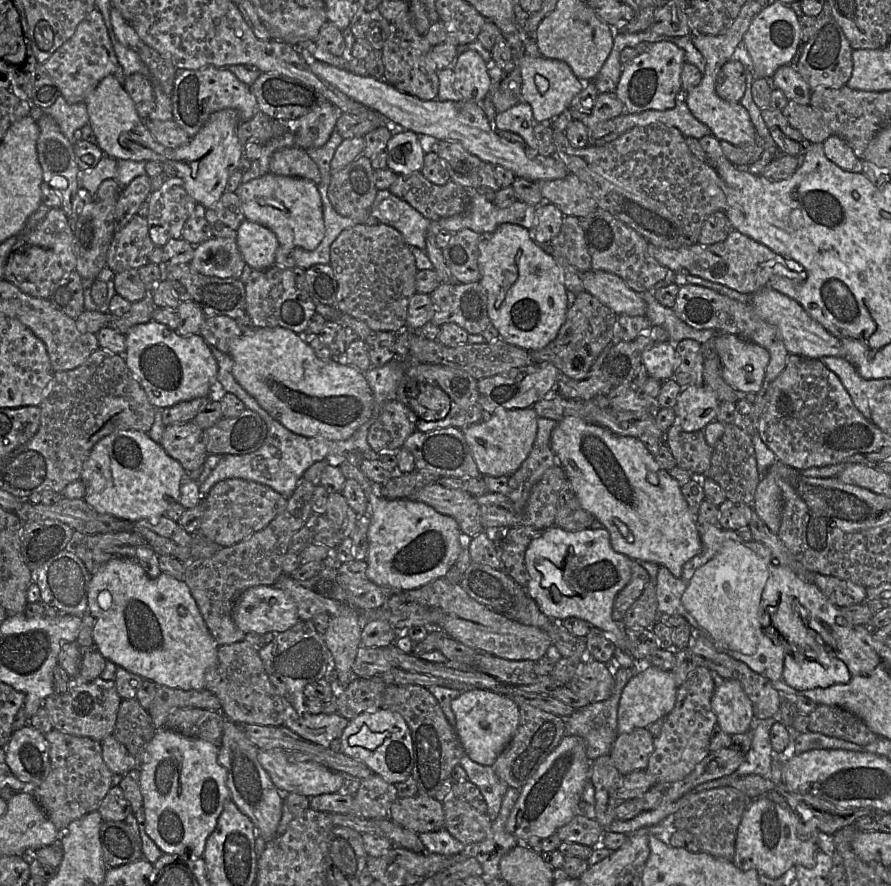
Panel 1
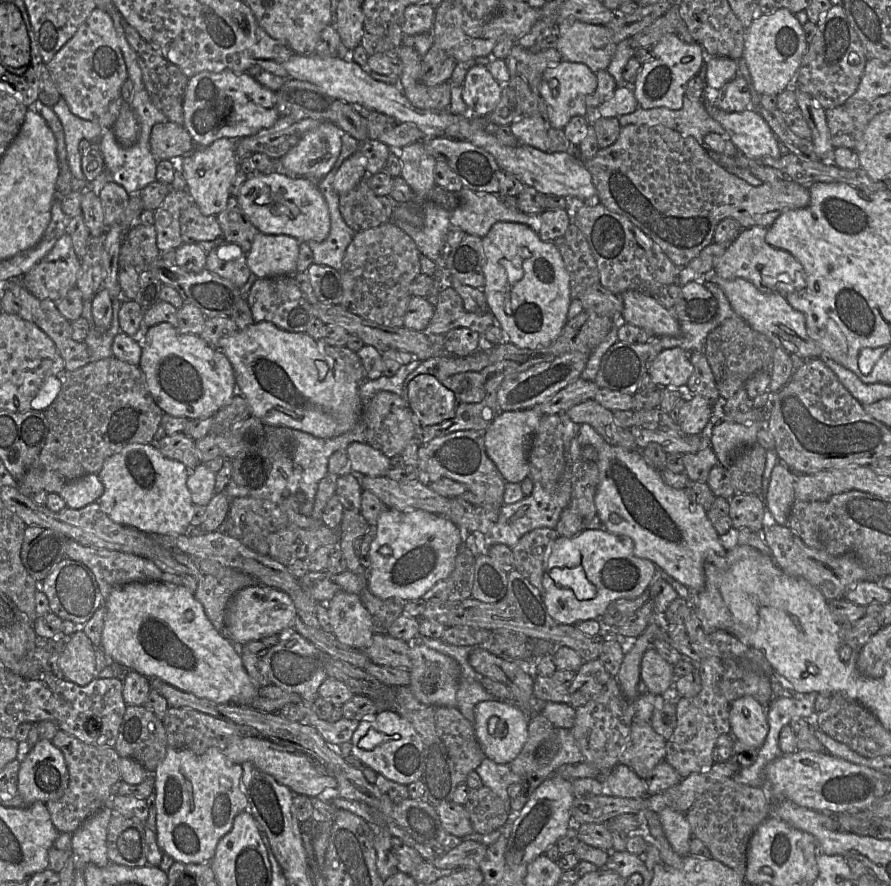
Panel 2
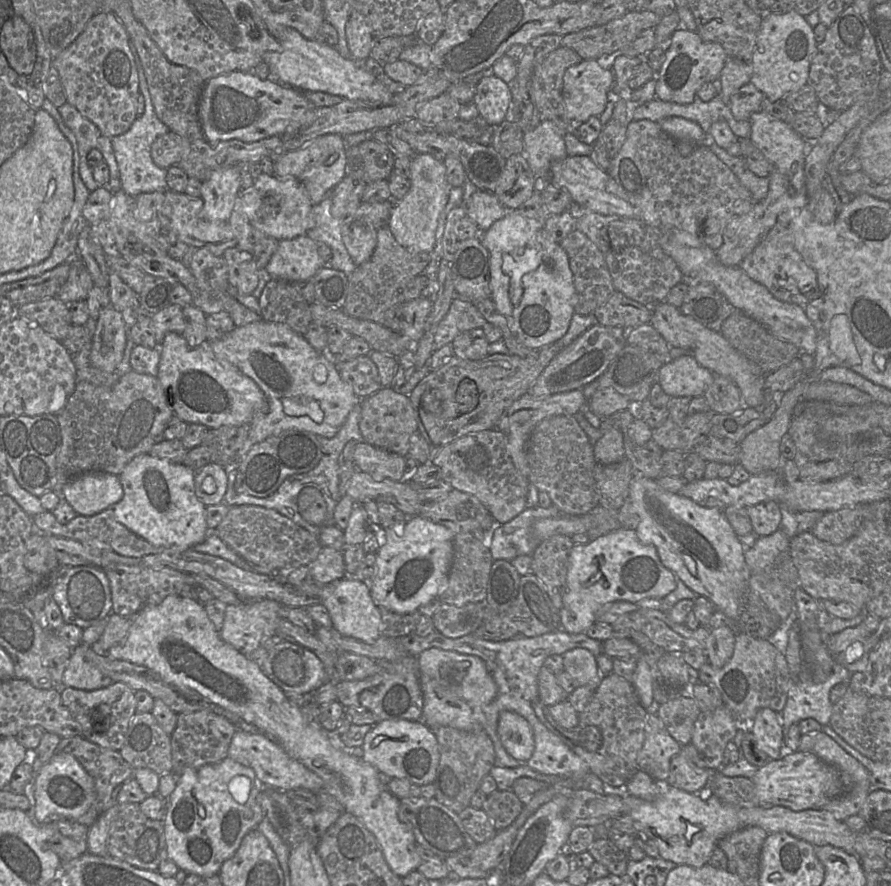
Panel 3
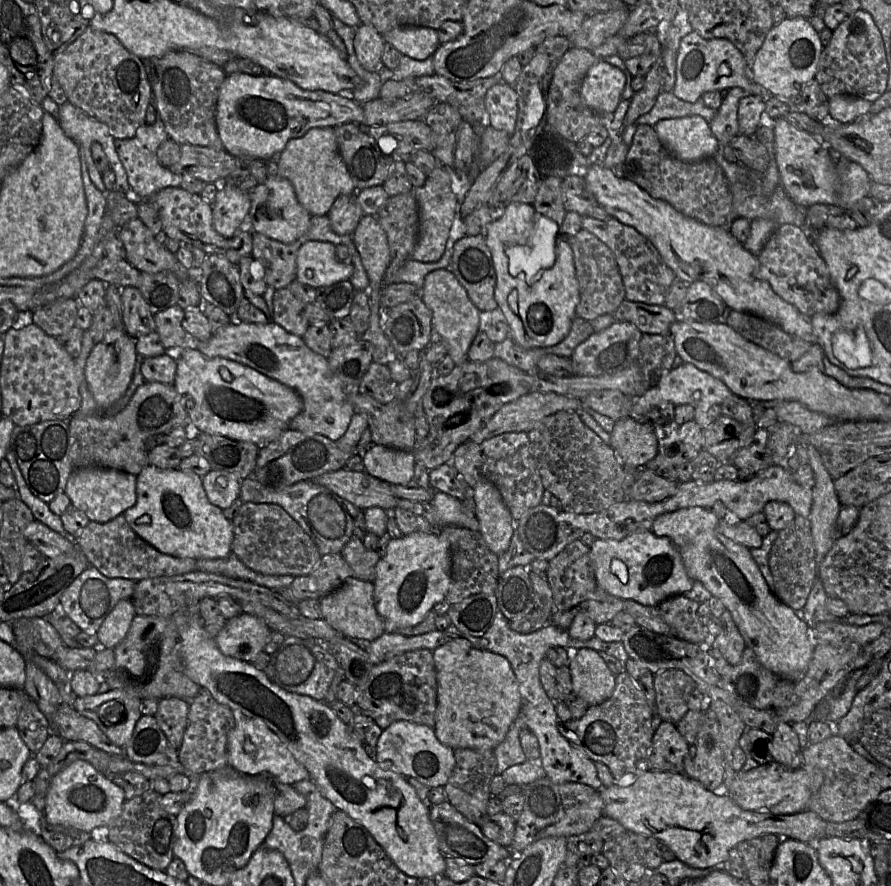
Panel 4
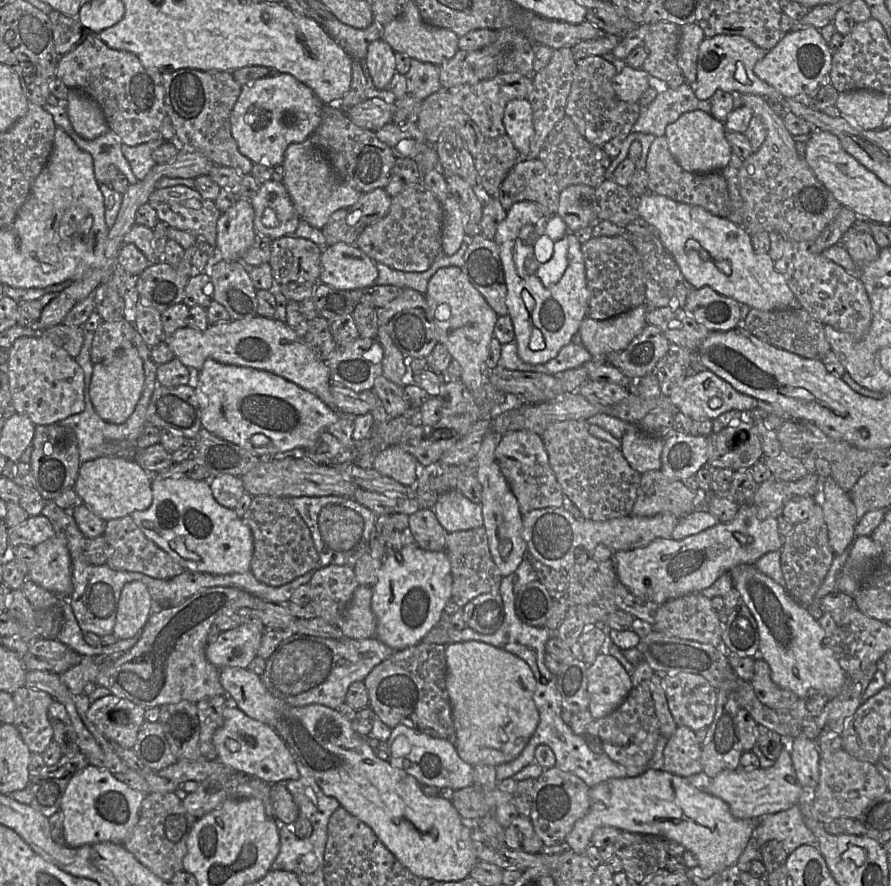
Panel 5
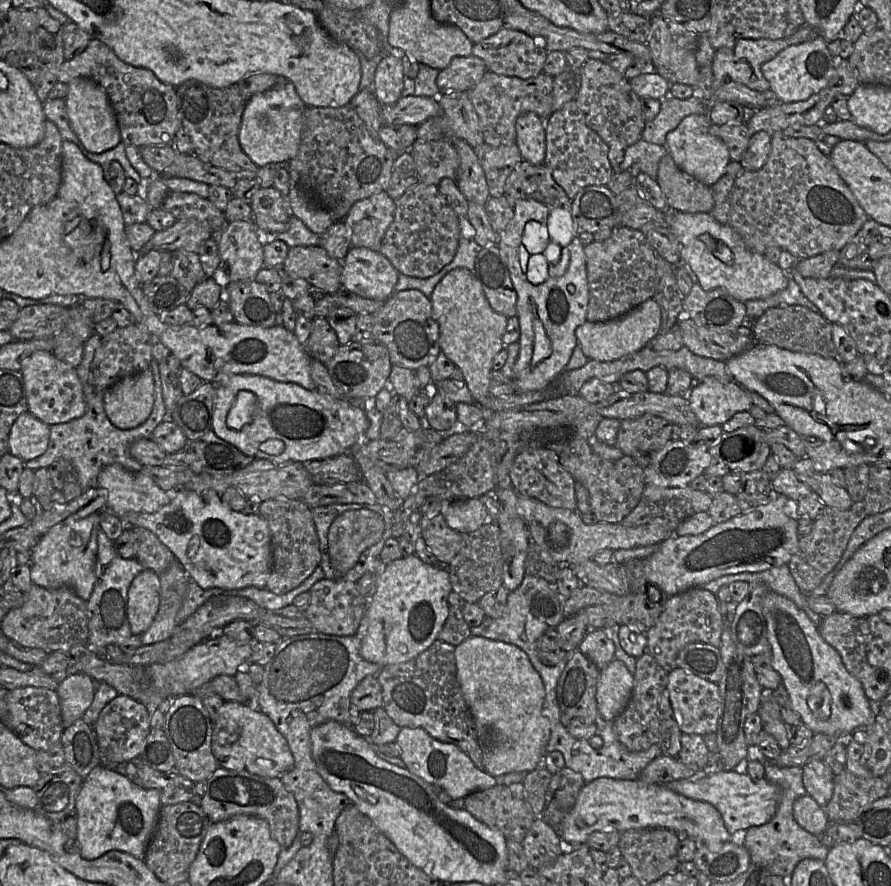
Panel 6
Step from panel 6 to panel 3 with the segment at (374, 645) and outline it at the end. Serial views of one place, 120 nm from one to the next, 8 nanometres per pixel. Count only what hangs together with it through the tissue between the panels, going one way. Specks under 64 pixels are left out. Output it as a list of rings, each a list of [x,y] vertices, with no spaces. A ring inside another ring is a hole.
[[[419,515],[385,529],[370,581],[373,603],[397,614],[411,614],[437,598],[447,584],[453,559],[455,534],[447,527]]]

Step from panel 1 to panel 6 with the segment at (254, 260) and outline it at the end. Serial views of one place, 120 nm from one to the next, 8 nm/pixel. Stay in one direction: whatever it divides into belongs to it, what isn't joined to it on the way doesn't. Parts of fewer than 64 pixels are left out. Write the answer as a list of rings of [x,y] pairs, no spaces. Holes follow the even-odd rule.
[[[351,247],[341,266],[342,290],[383,303],[395,293],[399,272],[380,252]]]

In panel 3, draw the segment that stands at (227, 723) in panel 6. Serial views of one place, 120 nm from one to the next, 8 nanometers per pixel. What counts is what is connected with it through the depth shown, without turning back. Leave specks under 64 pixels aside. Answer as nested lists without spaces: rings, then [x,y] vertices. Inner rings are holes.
[[[241,729],[233,735],[228,757],[235,762],[251,768],[264,787],[280,791],[304,788],[312,792],[324,790],[323,780],[302,763],[292,758],[278,743],[256,729]]]

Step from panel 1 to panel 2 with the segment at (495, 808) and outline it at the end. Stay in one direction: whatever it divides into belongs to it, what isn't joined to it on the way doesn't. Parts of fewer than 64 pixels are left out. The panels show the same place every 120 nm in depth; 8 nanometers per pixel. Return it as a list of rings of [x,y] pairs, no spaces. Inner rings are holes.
[[[485,758],[475,770],[481,777],[483,786],[490,788],[504,802],[510,804],[508,787],[513,783],[521,783],[522,778],[511,771],[508,764],[498,764]]]

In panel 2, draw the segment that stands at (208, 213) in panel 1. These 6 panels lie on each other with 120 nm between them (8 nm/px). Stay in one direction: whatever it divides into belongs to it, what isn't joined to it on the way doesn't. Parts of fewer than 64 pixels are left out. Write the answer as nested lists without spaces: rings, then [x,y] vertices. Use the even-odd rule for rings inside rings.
[[[236,196],[229,197],[226,208],[216,218],[225,240],[239,245],[247,254],[259,231],[245,216]]]

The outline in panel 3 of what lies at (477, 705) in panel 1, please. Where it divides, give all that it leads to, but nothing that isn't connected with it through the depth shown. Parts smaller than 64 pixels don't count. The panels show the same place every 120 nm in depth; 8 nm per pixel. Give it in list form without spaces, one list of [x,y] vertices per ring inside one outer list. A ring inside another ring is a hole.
[[[501,711],[498,717],[498,737],[508,754],[527,762],[533,755],[535,741],[529,723],[511,711]]]

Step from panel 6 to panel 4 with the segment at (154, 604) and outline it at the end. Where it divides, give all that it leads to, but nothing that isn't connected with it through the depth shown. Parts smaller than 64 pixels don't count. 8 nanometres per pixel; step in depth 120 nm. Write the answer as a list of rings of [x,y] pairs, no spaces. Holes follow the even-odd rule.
[[[121,599],[97,631],[99,643],[93,648],[97,651],[101,649],[101,646],[115,648],[126,637],[135,616],[132,601]]]

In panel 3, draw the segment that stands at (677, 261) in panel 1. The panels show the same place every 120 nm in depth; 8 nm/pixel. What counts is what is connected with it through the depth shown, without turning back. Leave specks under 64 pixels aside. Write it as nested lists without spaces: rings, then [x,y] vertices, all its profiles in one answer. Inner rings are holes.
[[[776,223],[755,249],[742,260],[739,267],[781,301],[803,308],[820,296],[816,273],[796,250],[788,223]]]

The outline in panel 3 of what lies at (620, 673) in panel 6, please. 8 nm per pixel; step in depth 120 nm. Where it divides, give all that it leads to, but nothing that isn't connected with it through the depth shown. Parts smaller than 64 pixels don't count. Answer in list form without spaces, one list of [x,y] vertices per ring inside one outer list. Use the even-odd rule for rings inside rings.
[[[583,648],[568,650],[563,655],[563,671],[580,686],[596,689],[603,676],[596,662],[596,655]]]

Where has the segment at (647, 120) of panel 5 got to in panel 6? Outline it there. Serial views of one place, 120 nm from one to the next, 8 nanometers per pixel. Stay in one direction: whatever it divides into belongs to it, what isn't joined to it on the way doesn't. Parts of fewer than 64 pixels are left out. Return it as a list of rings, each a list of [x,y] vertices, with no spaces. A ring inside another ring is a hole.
[[[698,93],[688,99],[677,99],[670,95],[661,100],[659,114],[645,123],[642,139],[647,142],[666,146],[667,134],[677,128],[681,121],[692,114],[706,115],[705,101]]]

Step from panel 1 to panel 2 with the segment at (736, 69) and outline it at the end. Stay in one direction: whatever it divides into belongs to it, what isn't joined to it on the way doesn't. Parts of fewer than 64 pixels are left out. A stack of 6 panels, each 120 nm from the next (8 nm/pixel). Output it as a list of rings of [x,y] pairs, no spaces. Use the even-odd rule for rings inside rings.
[[[739,74],[719,90],[706,86],[705,98],[719,109],[729,113],[752,109],[747,80]]]

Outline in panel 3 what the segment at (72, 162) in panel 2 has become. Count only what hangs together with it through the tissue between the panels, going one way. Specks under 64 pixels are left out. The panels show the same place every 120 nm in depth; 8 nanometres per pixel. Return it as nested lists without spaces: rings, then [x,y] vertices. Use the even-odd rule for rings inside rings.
[[[66,102],[58,109],[65,125],[73,132],[78,143],[79,173],[90,192],[103,187],[111,192],[121,190],[121,180],[118,164],[111,144],[111,138],[102,134],[99,128],[84,117],[74,106]],[[91,149],[97,149],[103,155],[103,160],[109,168],[108,184],[100,186],[93,178],[92,168],[87,161]]]

